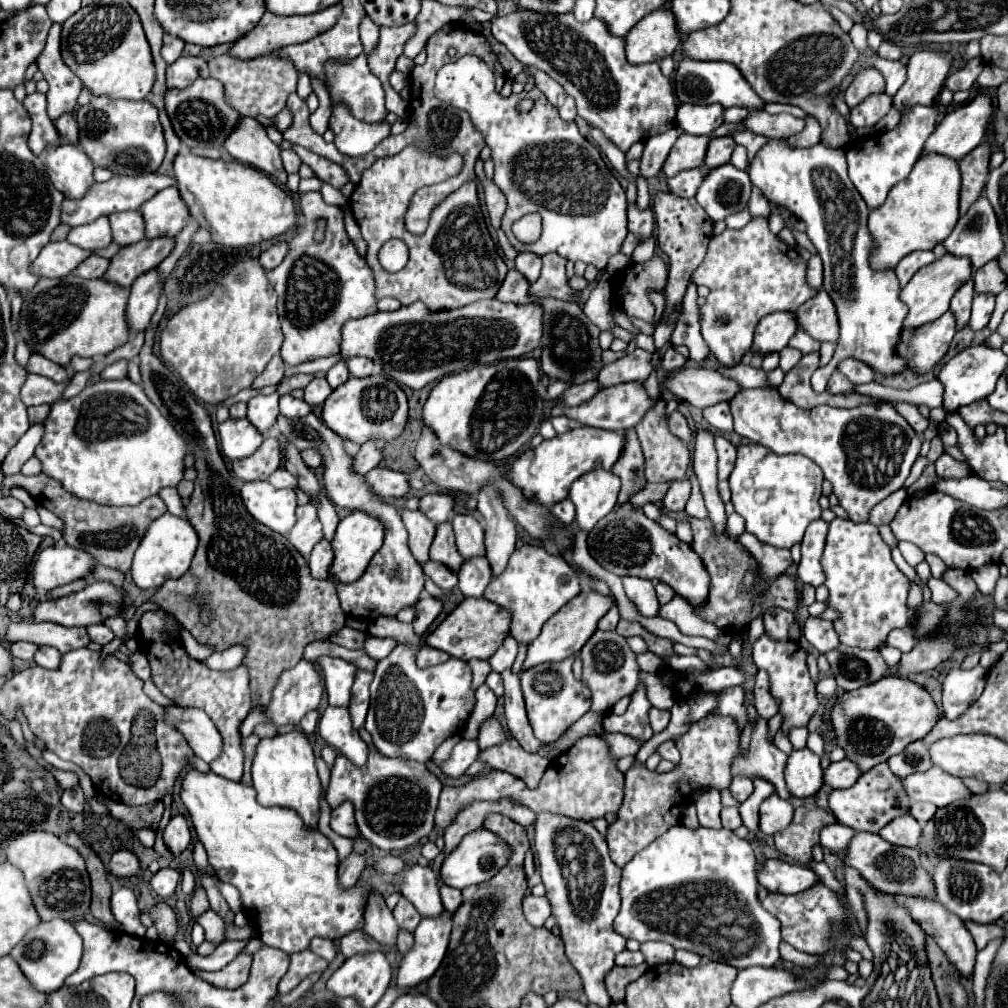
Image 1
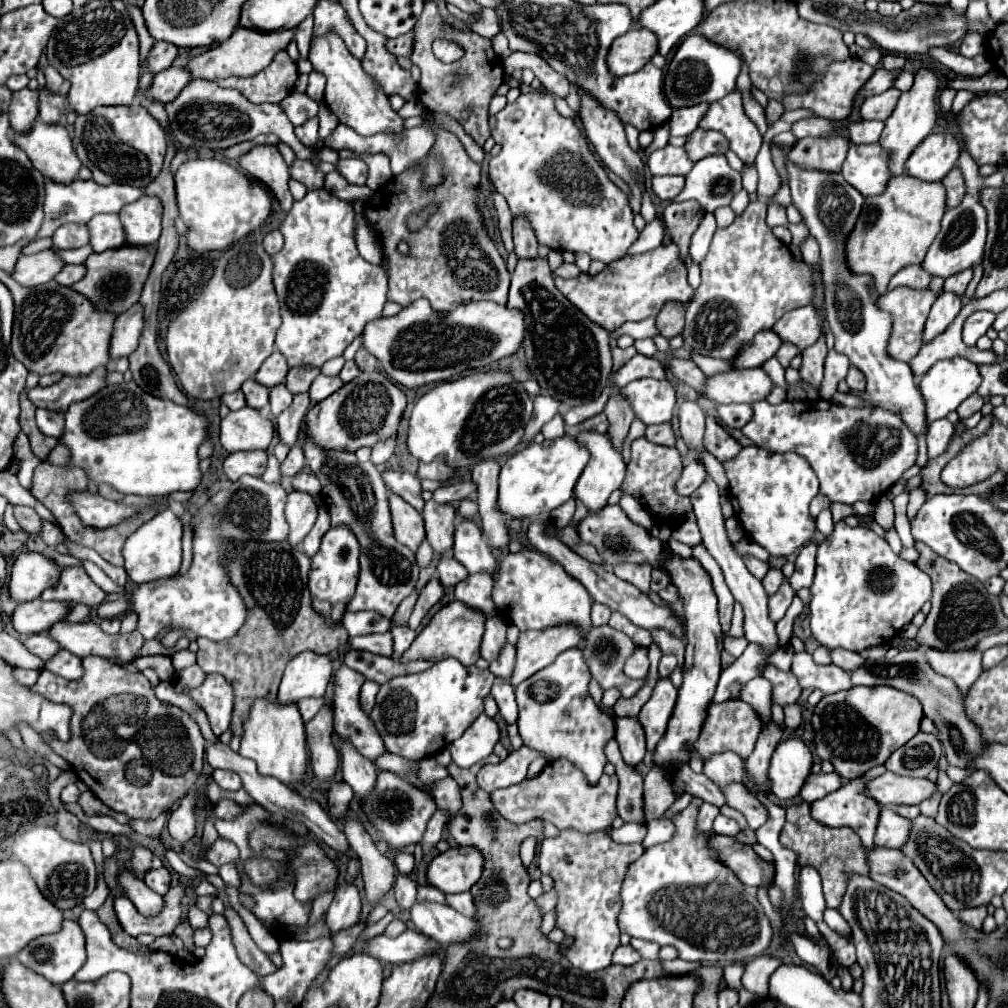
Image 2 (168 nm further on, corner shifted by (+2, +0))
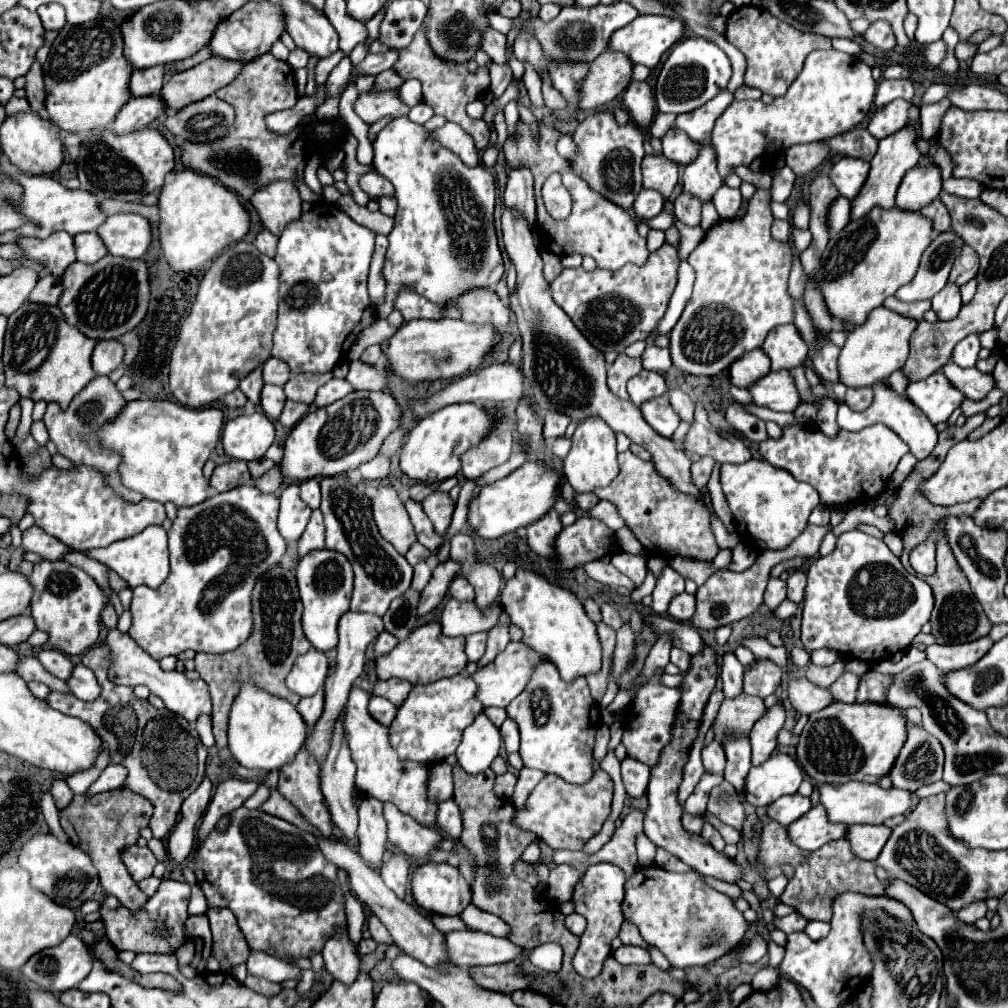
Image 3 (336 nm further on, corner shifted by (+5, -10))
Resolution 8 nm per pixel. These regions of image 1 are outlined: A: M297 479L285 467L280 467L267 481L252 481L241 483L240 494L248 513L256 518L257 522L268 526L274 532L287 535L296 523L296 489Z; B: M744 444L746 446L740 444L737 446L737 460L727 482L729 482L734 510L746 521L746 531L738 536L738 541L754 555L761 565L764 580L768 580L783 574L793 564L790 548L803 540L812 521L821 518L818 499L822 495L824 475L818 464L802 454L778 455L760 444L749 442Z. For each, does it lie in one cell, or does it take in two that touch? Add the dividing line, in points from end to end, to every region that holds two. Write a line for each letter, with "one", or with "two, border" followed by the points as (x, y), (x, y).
A: two, border (266, 481), (278, 488), (292, 487), (294, 489)
B: two, border (746, 531), (749, 531), (765, 543), (789, 549)

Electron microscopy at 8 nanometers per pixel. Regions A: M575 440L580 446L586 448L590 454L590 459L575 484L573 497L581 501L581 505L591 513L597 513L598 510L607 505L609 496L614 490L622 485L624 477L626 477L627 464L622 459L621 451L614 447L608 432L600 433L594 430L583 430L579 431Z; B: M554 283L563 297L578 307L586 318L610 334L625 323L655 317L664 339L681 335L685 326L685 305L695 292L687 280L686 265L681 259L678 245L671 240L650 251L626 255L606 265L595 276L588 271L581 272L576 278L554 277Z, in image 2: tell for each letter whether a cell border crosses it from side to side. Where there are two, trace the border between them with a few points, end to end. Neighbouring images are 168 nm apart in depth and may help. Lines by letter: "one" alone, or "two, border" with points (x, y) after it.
A: one
B: two, border (684, 305), (680, 301), (668, 301), (654, 316)

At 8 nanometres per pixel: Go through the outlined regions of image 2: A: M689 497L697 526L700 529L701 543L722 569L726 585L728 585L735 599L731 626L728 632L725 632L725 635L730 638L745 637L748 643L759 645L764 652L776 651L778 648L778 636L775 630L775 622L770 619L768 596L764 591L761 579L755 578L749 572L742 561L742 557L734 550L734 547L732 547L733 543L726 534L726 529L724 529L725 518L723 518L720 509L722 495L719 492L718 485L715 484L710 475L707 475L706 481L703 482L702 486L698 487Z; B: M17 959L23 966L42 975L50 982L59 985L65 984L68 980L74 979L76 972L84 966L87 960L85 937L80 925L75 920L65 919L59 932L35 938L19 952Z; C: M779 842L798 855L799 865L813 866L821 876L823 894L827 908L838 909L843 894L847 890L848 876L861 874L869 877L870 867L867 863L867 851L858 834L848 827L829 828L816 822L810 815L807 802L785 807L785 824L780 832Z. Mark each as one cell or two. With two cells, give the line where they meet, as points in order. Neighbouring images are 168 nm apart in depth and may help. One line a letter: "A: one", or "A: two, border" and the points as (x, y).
A: two, border (735, 603), (742, 611), (745, 636)
B: one
C: one

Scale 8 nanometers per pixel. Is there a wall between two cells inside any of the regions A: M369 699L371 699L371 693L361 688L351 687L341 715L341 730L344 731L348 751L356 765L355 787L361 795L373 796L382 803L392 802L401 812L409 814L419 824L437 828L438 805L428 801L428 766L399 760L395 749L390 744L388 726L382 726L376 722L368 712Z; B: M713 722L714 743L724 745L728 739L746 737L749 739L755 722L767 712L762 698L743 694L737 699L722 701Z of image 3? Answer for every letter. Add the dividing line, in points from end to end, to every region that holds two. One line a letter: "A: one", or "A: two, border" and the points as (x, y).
A: one
B: one

